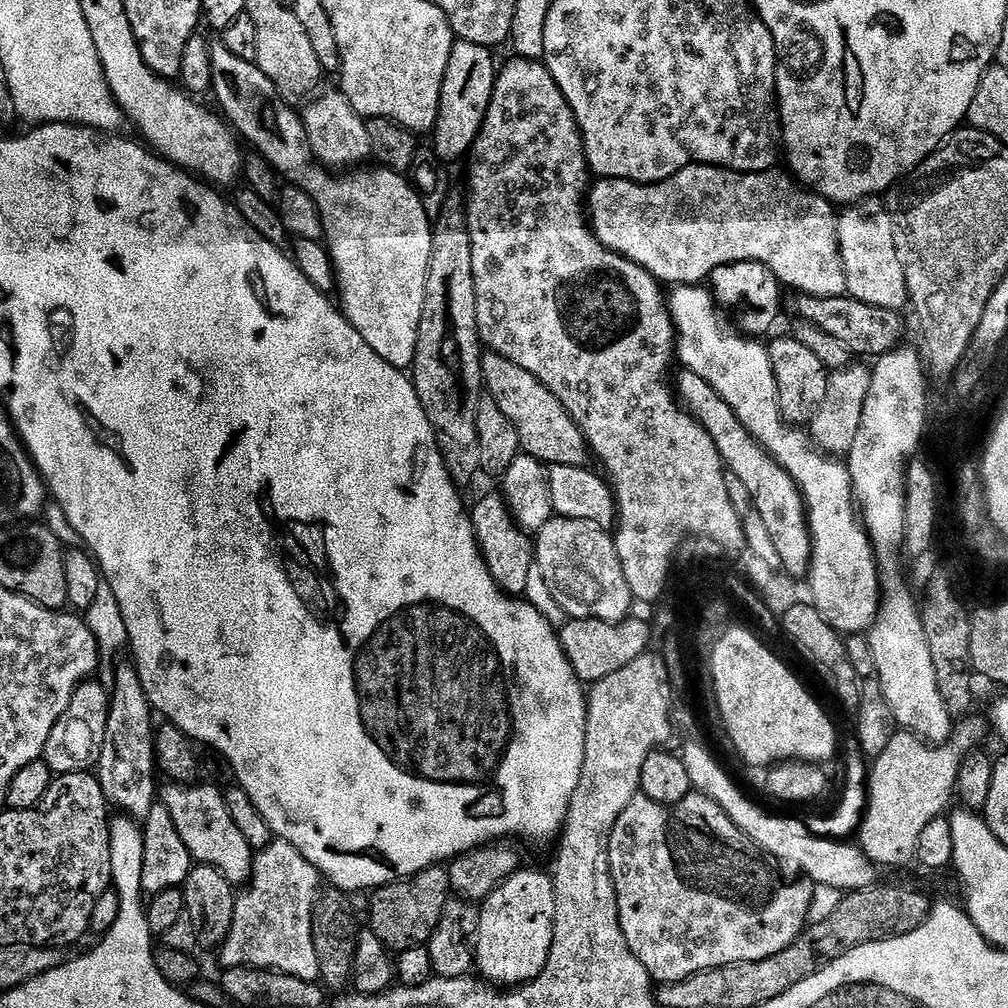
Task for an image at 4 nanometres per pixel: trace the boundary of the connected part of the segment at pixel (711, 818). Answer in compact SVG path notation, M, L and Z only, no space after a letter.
M637 794L630 806L622 810L618 822L614 822L614 830L610 834L610 874L614 878L614 890L618 898L618 918L622 926L622 932L630 950L640 961L647 966L648 972L657 981L659 976L668 976L665 985L672 984L672 976L676 976L676 964L680 964L680 976L684 972L691 972L692 968L710 970L708 964L724 966L724 960L734 960L737 964L742 962L758 962L762 958L770 958L786 946L790 946L800 937L804 929L809 927L808 915L812 912L812 891L814 885L807 878L799 878L793 884L787 884L780 877L777 865L765 853L761 852L750 837L746 835L728 815L726 815L708 796L691 794L680 804L659 804L643 794Z

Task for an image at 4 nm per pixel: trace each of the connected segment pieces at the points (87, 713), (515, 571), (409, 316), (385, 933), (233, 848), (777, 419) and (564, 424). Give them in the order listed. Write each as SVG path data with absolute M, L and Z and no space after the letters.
M96 678L85 680L74 690L70 706L66 706L66 714L58 718L54 730L50 730L50 738L46 738L42 758L53 774L65 776L75 772L92 772L97 767L106 737L109 695L109 689Z
M498 492L488 496L479 497L476 506L470 510L472 525L475 528L476 540L479 542L480 550L484 555L487 568L491 576L503 591L505 595L520 596L525 593L531 568L535 565L535 543L533 539L522 529L513 518L511 509L505 500L505 497Z
M223 42L211 45L211 59L214 95L216 94L216 100L221 104L219 107L230 121L231 127L245 141L248 139L253 144L251 147L263 155L285 181L293 180L291 183L305 191L317 204L324 224L327 251L335 268L336 288L344 315L359 330L362 338L366 338L370 350L374 350L378 358L390 362L390 366L395 368L411 369L418 350L419 323L422 322L426 301L434 227L430 212L428 216L420 201L421 193L407 180L408 185L401 173L393 172L391 168L375 166L369 172L352 170L347 174L337 174L321 166L312 153L301 113L296 113L297 109L280 96L274 82L255 62L236 57Z
M432 865L405 880L375 889L369 896L368 928L389 951L400 953L412 947L427 945L451 899L452 889L447 869Z
M175 782L165 785L162 788L162 803L168 808L193 861L217 868L233 886L243 885L252 874L254 851L231 817L223 791L220 788L200 788Z
M768 380L772 392L766 398L740 398L740 408L733 406L734 414L750 430L750 434L767 452L792 475L804 496L804 506L808 509L808 530L812 534L812 565L808 568L806 583L812 591L811 603L820 611L820 617L841 634L864 634L876 622L882 603L882 569L876 559L873 538L858 511L856 495L852 492L852 479L848 465L843 459L829 454L816 446L815 440L803 427L793 426L785 420L778 402L778 382Z
M488 350L483 353L481 374L487 395L492 397L499 409L514 424L520 447L525 453L536 456L545 466L584 466L589 463L590 449L582 430L572 421L566 406L562 406L555 394L537 376L530 374L530 370L522 370L522 366Z

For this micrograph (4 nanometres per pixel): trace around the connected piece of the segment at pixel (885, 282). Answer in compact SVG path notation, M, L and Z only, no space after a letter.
M872 198L872 199L869 199L867 202L857 203L855 207L852 207L852 206L845 207L843 211L839 213L839 216L838 216L838 223L840 226L840 257L842 258L842 262L844 263L844 273L846 274L846 282L848 283L847 295L851 296L852 299L857 300L858 302L866 302L870 306L878 306L879 308L885 308L886 310L894 310L895 312L900 312L901 310L904 310L904 307L907 309L910 304L910 301L908 298L908 282L906 280L906 260L905 260L905 257L902 255L902 248L901 248L901 256L900 256L900 248L898 245L896 245L895 238L892 237L892 232L894 233L894 221L892 219L892 213L888 211L887 207L885 207L885 205L881 203L881 201L880 201L880 204L878 201L879 199Z

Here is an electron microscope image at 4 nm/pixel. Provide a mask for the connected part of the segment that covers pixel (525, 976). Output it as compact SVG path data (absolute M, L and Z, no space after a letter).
M520 868L479 907L475 939L475 967L489 983L504 988L528 983L545 969L554 938L556 917L555 881L540 870Z

